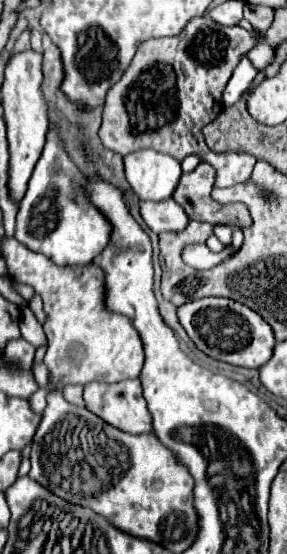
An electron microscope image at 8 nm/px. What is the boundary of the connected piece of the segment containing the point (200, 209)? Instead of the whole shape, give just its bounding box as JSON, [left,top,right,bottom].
[175,164,251,228]

